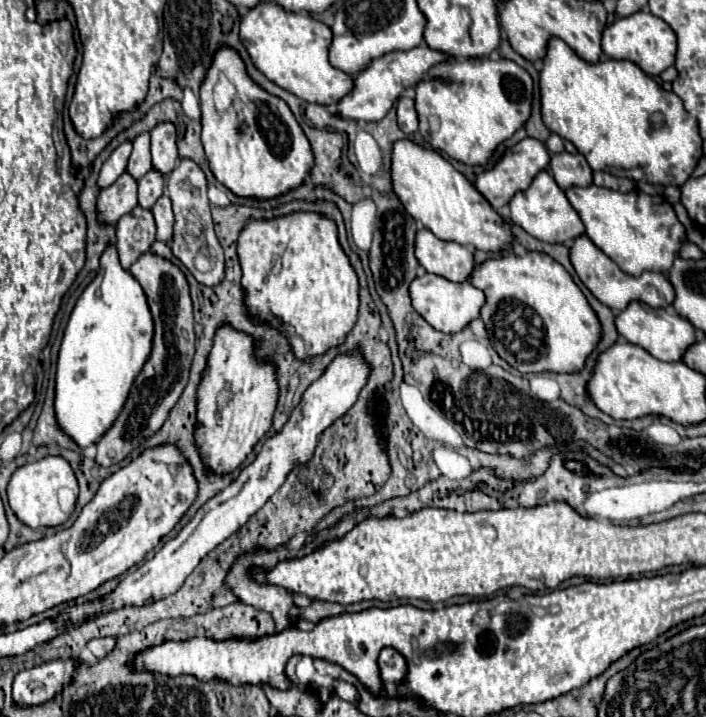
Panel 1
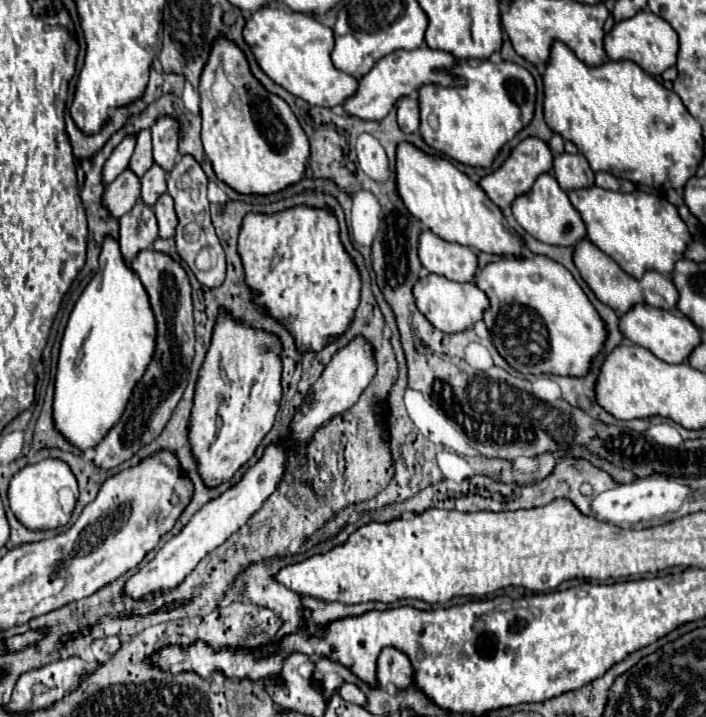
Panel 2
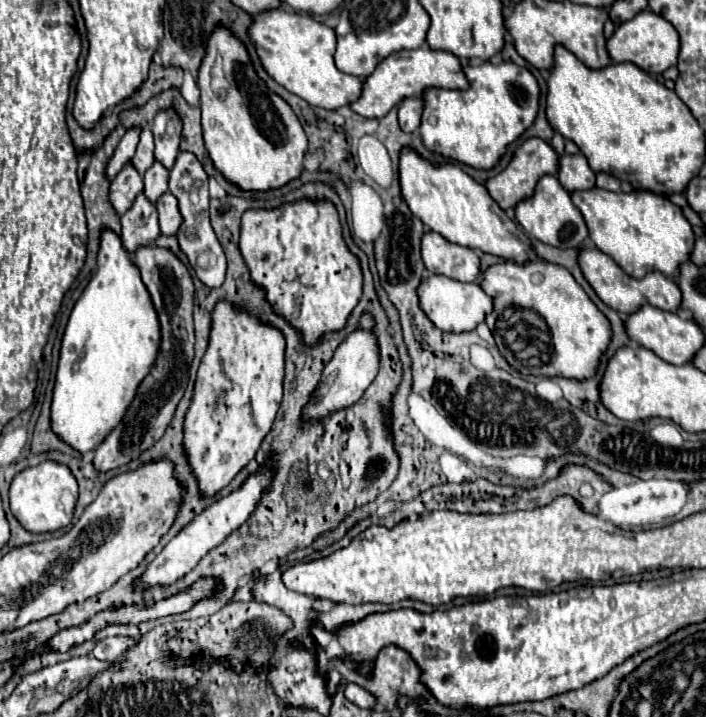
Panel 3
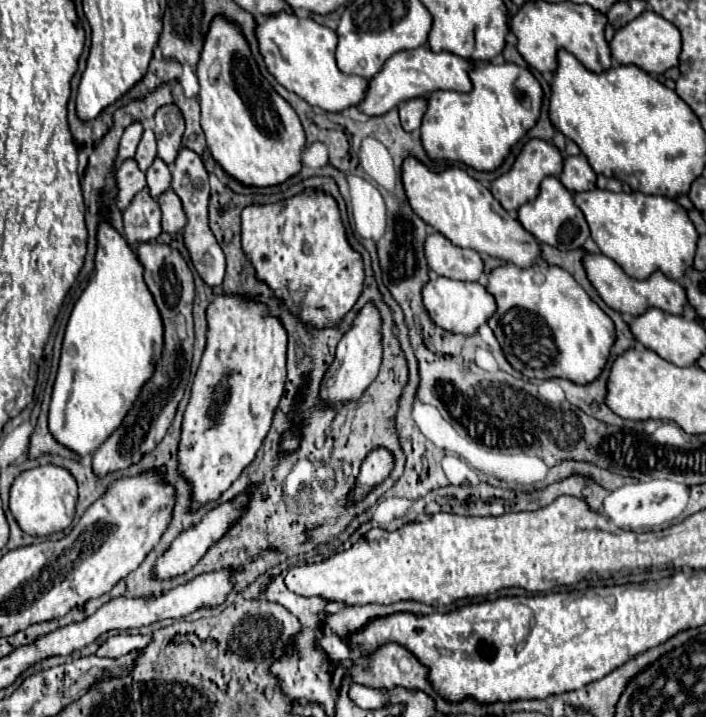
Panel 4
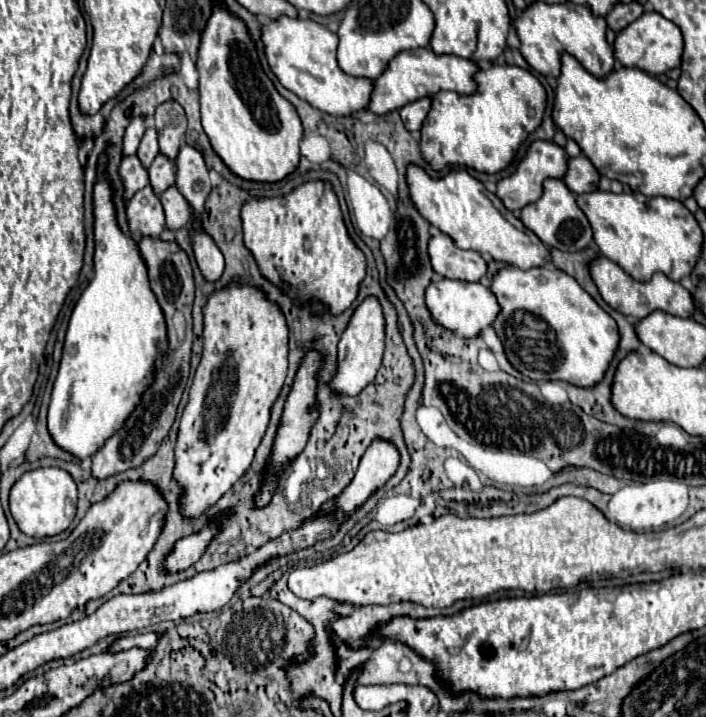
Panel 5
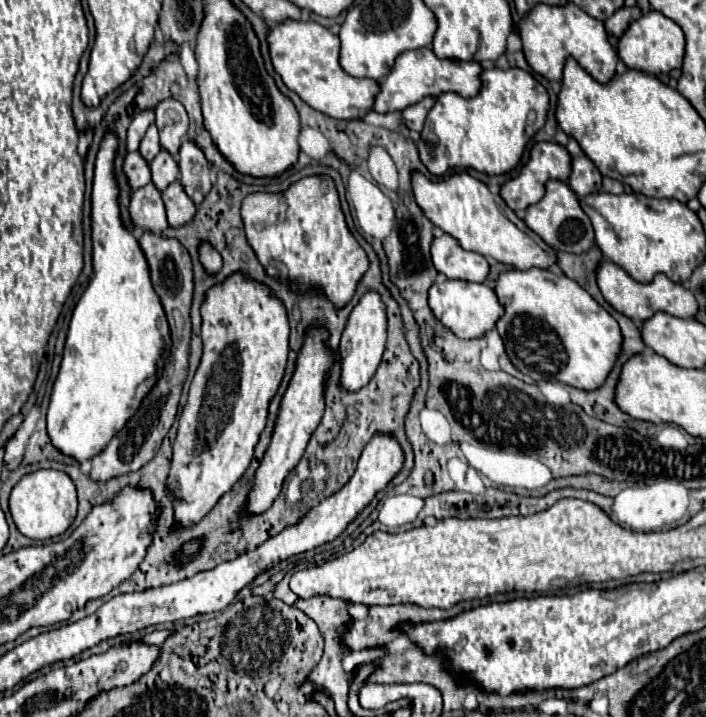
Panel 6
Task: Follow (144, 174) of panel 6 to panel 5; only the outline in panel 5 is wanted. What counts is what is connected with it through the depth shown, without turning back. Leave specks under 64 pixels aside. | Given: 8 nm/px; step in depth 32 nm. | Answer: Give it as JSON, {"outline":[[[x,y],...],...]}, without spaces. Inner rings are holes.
{"outline":[[[126,156],[118,168],[118,174],[120,174],[122,186],[124,186],[122,200],[124,200],[124,204],[128,204],[130,198],[148,184],[148,172],[146,172],[146,168],[142,168],[142,164],[136,156]]]}

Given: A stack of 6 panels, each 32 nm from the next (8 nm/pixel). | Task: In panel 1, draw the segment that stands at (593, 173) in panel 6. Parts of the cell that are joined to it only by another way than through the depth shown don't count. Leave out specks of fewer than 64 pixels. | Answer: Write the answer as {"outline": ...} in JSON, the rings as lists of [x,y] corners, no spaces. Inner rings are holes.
{"outline":[[[552,154],[548,172],[556,180],[556,184],[566,190],[568,186],[590,186],[592,184],[592,170],[582,154]]]}

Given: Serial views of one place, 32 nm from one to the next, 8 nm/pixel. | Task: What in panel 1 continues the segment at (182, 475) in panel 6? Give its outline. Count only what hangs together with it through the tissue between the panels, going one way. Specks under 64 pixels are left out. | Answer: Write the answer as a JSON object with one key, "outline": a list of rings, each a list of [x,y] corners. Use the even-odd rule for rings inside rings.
{"outline":[[[220,328],[220,332],[216,332],[212,356],[208,358],[208,368],[198,388],[198,410],[196,410],[198,418],[196,440],[200,444],[200,450],[206,454],[210,470],[226,474],[232,472],[246,458],[252,446],[268,432],[272,414],[276,410],[276,400],[278,400],[278,384],[274,378],[274,366],[270,362],[260,362],[252,356],[252,340],[248,336],[232,328]]]}

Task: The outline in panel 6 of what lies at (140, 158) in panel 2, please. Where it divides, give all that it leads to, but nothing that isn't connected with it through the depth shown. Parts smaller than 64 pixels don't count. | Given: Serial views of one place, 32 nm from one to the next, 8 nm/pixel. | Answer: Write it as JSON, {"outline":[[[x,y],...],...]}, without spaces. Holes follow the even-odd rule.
{"outline":[[[152,124],[148,130],[146,130],[146,136],[142,138],[140,142],[140,148],[138,152],[142,154],[142,158],[150,164],[154,160],[154,156],[160,152],[160,142],[158,142],[158,128]]]}

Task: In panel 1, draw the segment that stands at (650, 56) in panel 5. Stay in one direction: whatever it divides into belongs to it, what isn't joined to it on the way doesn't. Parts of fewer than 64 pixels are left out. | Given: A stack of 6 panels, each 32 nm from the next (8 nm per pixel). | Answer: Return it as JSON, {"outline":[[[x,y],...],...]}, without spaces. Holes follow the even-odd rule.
{"outline":[[[638,10],[638,12],[630,14],[630,16],[616,18],[612,24],[608,24],[602,30],[602,52],[608,58],[614,58],[614,60],[624,58],[624,60],[634,62],[648,76],[658,76],[668,66],[674,64],[676,34],[658,16],[654,16],[650,12],[644,12],[644,10]]]}

